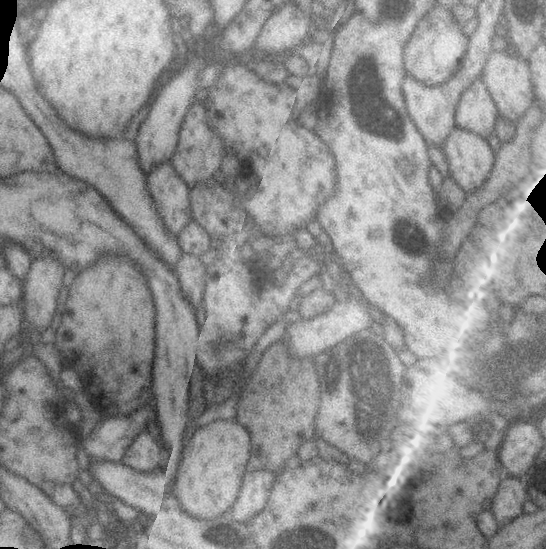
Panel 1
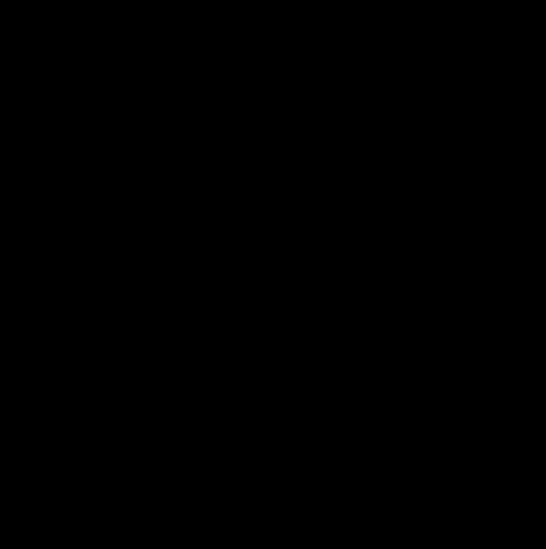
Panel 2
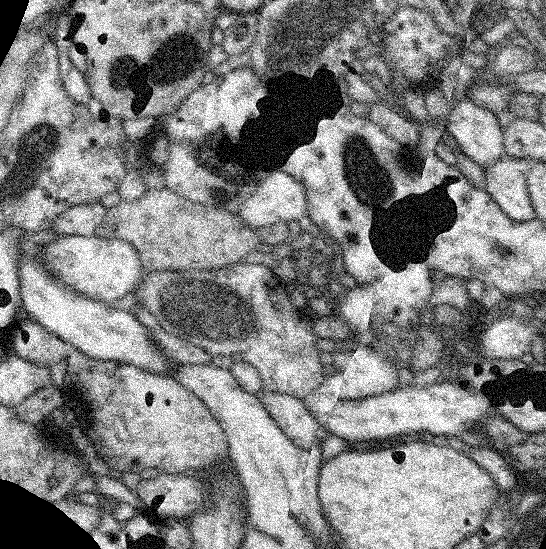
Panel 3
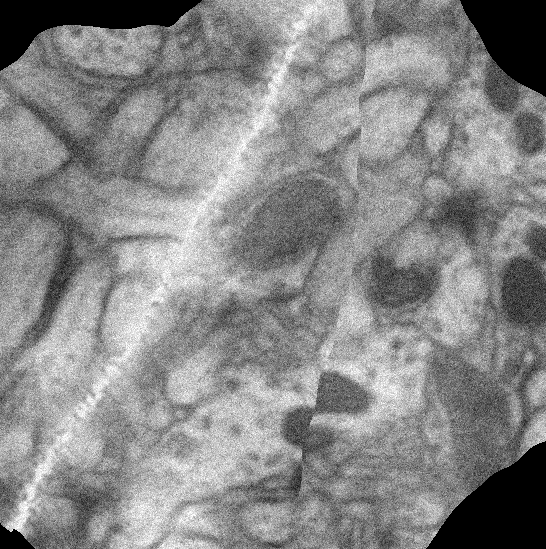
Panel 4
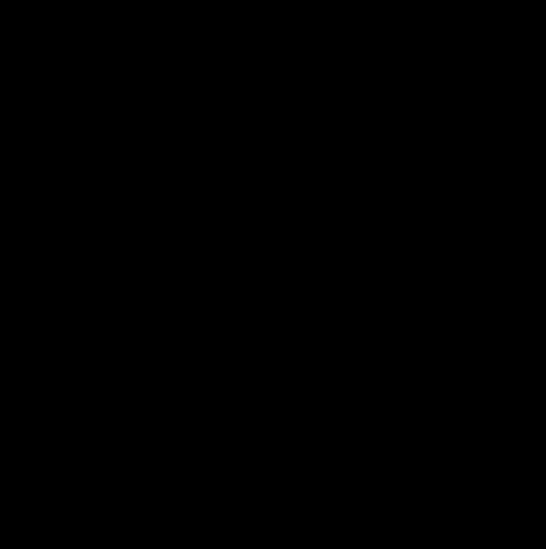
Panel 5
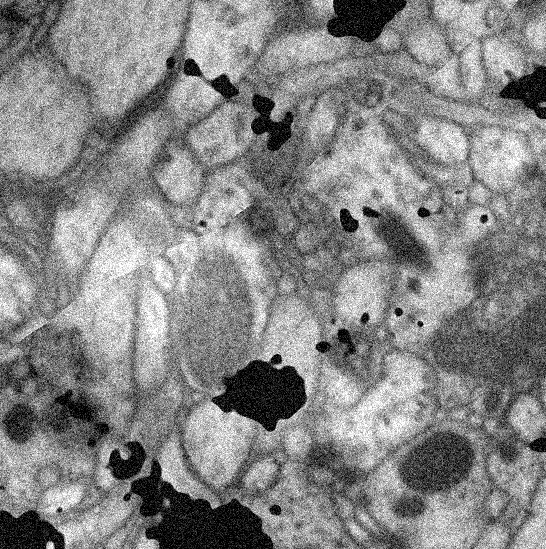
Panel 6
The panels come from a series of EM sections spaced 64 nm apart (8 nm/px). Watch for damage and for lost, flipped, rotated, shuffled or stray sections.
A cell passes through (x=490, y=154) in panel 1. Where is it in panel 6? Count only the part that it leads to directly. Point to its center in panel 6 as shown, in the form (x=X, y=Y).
(x=445, y=140)

